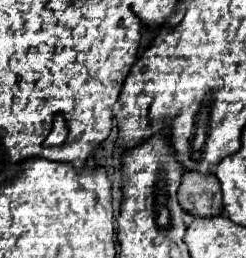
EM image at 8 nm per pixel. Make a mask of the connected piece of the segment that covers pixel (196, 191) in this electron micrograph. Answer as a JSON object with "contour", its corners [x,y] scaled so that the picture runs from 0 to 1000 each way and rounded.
{"contour":[[[752,663],[720,756],[728,795],[776,833],[858,841],[907,818],[898,717],[866,671]]]}

